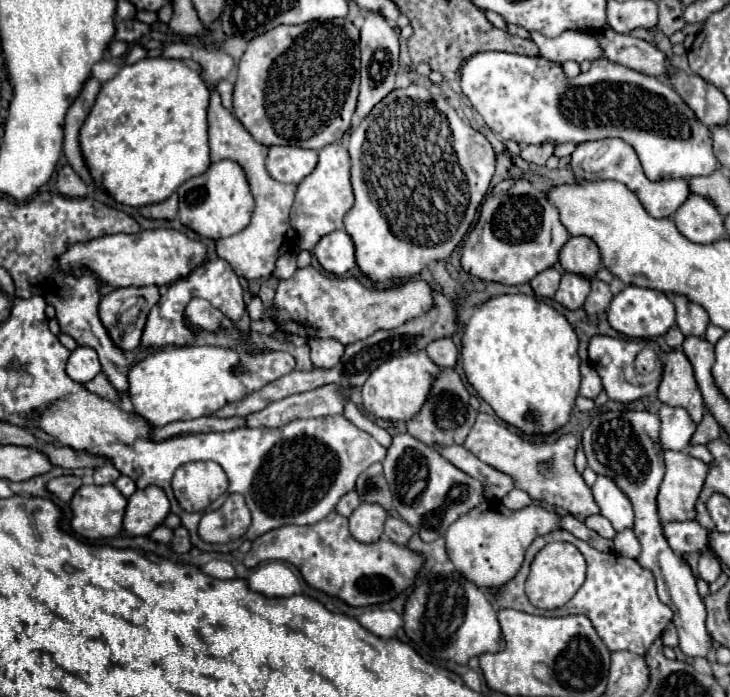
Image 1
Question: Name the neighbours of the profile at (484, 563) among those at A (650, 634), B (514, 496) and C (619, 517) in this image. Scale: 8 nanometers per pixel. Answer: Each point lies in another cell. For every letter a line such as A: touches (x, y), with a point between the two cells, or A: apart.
A: touches (524, 560)
B: touches (512, 508)
C: apart

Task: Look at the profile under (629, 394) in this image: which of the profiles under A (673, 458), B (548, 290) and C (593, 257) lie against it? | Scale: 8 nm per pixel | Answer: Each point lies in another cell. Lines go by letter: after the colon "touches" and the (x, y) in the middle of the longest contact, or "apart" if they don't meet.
A: apart
B: apart
C: apart

